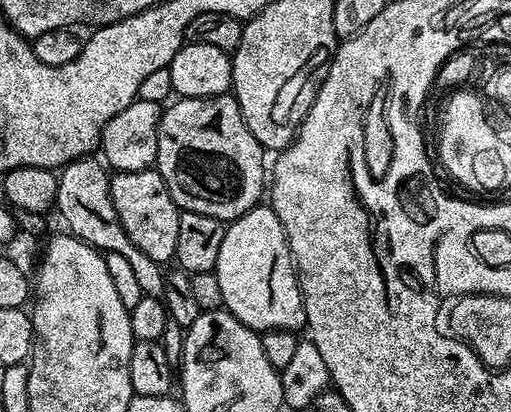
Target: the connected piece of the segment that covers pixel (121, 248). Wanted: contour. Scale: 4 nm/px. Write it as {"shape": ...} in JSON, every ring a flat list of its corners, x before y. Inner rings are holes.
{"shape":[[93,157,76,158,70,165,64,166,58,174,59,186,56,197,56,210,59,211,69,233,75,238,103,253,116,252,125,256,133,269,134,277,147,298,163,299,165,292,165,271,161,263,146,256,126,234,117,218,113,206,111,177,107,167]]}

